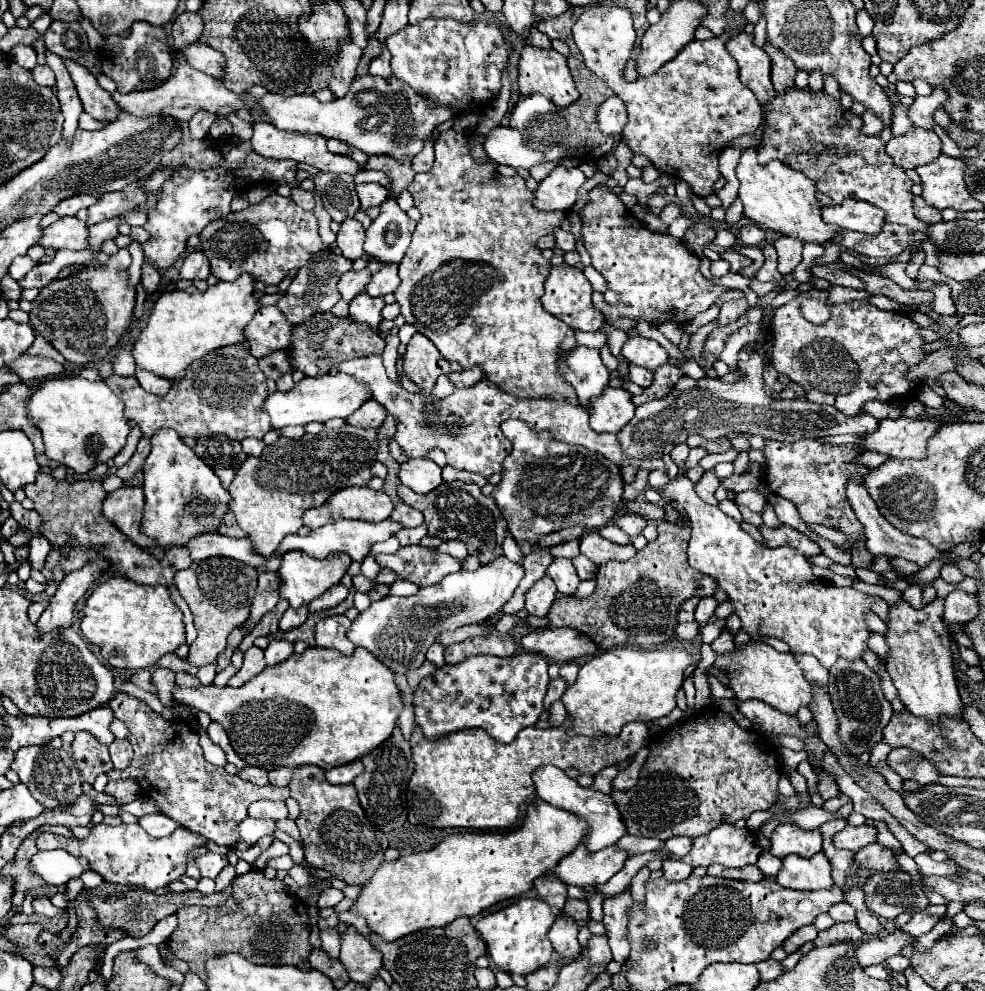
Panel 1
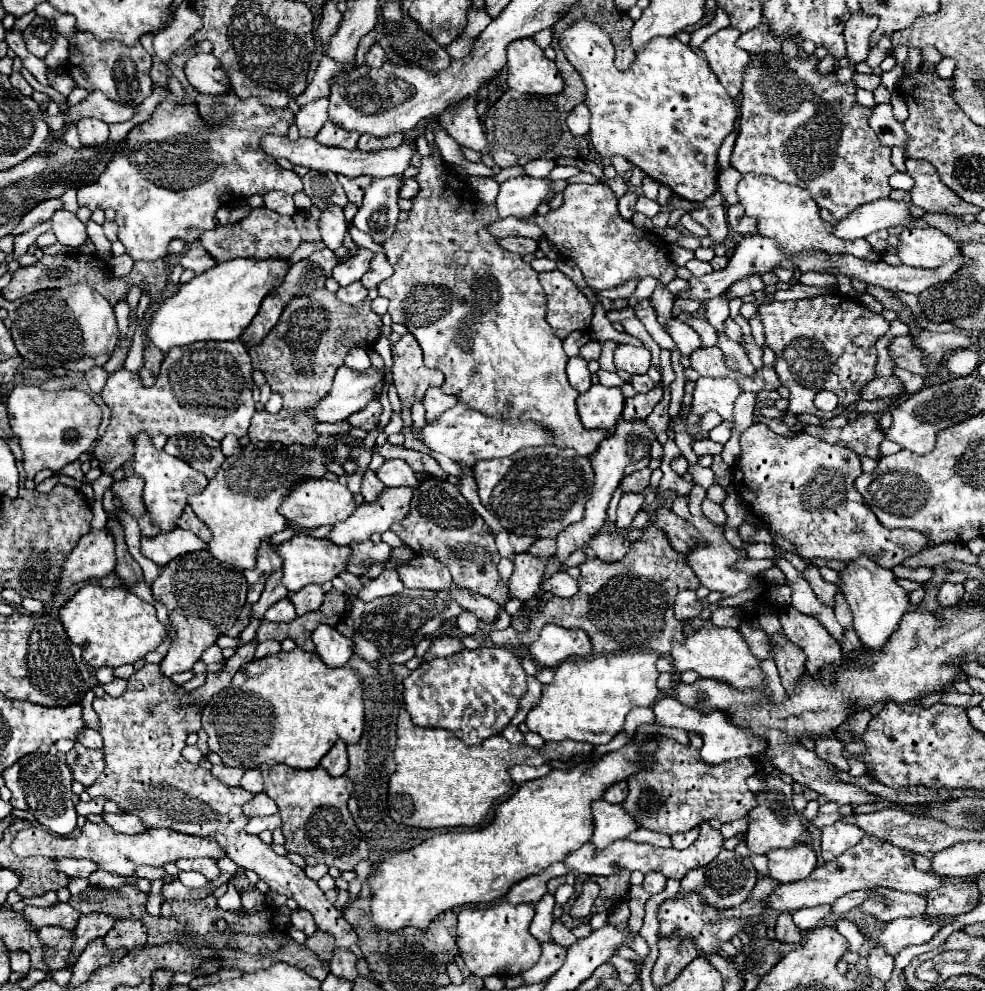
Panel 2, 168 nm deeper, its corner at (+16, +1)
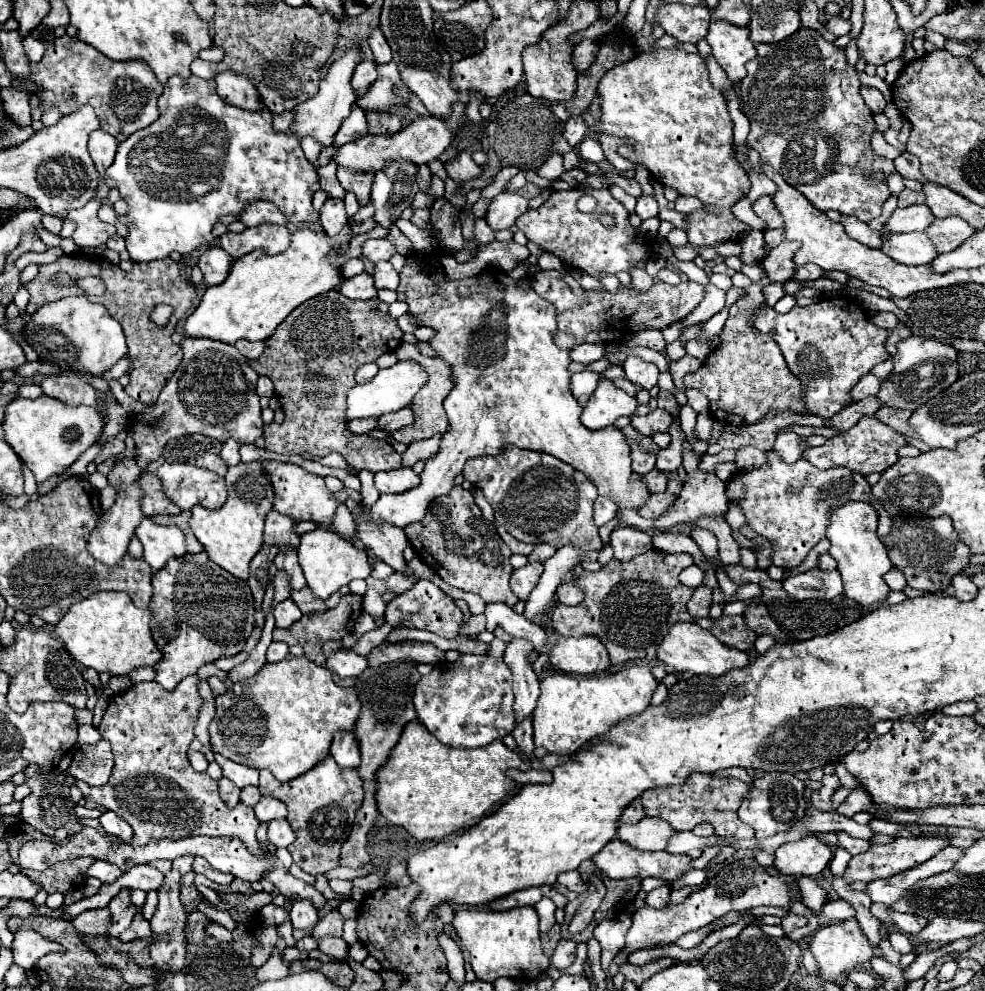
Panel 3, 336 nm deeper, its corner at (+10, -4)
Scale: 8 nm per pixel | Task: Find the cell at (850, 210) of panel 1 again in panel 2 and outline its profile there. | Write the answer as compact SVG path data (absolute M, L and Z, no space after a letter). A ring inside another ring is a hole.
M880 198L876 202L860 206L858 210L852 212L852 216L840 220L834 226L834 234L842 240L856 240L866 238L868 234L878 230L890 230L894 226L910 226L912 222L916 222L916 218L910 216L906 202Z

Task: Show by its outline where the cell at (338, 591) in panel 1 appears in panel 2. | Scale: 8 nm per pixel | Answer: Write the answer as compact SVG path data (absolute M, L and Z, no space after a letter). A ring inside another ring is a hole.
M310 584L310 586L306 586L306 588L298 590L298 592L292 592L288 598L294 604L298 614L308 614L308 612L314 612L314 610L318 610L322 606L324 590L322 590L322 586Z

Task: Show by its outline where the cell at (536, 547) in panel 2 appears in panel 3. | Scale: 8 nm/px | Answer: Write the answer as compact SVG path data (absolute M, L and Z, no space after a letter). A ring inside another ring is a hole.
M542 543L542 545L536 545L536 547L534 547L534 551L528 555L528 561L538 561L538 563L544 563L544 561L548 561L554 553L556 553L556 549L554 549L552 545Z

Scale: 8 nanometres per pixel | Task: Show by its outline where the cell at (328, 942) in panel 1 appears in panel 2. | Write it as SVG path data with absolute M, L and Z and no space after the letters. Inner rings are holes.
M298 908L298 910L292 910L292 914L290 914L290 920L292 920L294 928L302 930L306 936L312 936L312 934L316 932L316 924L314 924L314 918L312 918L312 914L310 914L310 912L304 912L302 908Z

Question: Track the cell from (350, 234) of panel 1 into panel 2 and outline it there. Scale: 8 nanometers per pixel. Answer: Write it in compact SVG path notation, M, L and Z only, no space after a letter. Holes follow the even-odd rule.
M330 204L330 208L324 208L318 220L318 228L322 234L324 244L330 250L336 250L342 246L342 238L346 234L346 218L340 206Z

